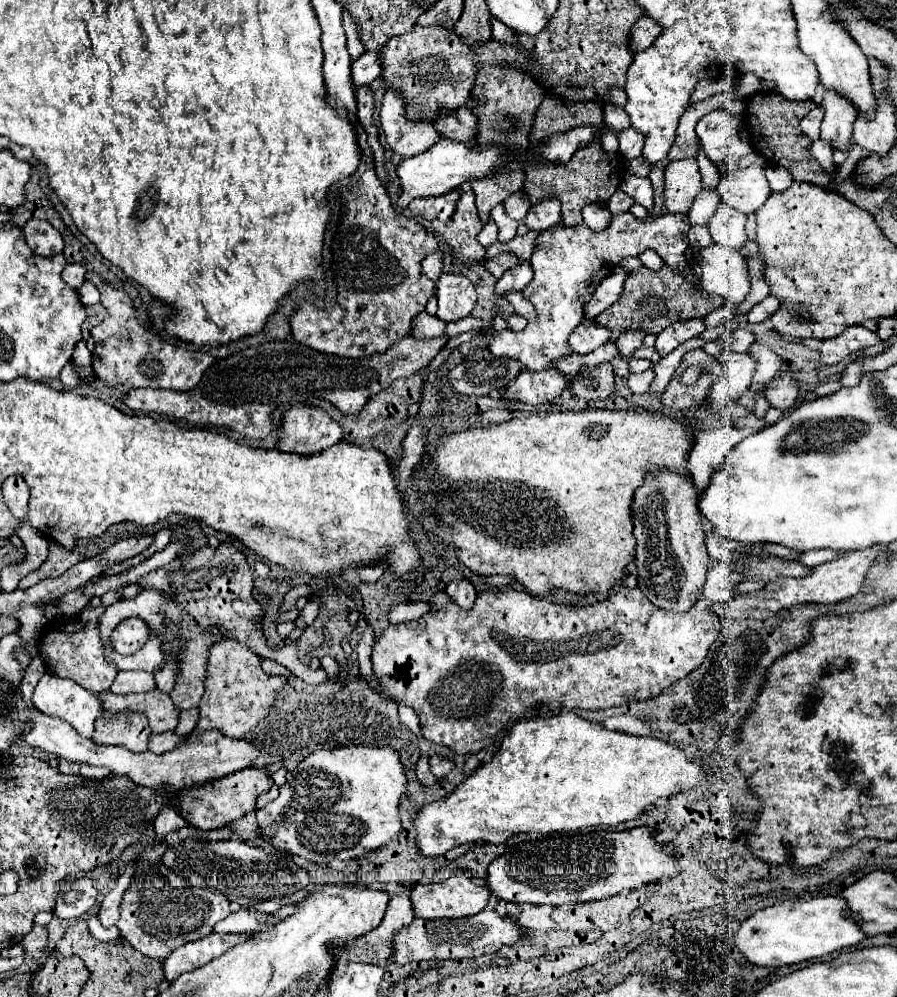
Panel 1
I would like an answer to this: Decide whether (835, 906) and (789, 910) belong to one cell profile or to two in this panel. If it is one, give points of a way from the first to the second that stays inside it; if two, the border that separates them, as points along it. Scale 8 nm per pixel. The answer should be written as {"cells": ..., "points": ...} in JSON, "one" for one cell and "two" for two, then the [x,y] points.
{"cells":"one","points":[[807,922],[784,912]]}

